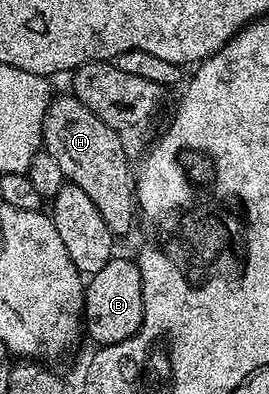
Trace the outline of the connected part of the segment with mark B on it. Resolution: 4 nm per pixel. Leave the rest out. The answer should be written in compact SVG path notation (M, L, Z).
M120 254L113 255L102 270L91 273L84 285L84 311L82 328L93 340L93 345L121 344L126 342L142 326L142 274L140 265L135 259L127 260Z

